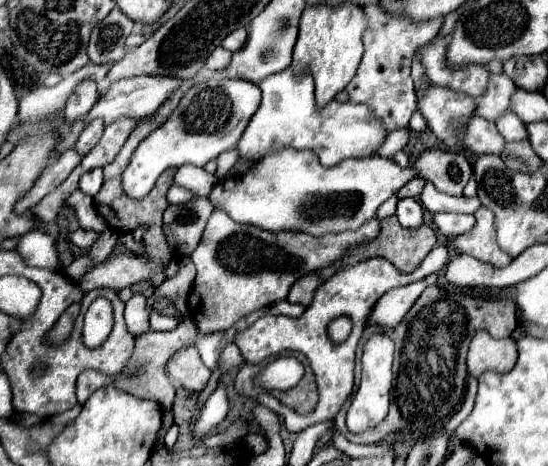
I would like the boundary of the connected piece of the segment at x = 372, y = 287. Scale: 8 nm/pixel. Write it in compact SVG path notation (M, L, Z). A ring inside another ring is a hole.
M437 244L427 258L411 272L411 274L403 274L399 272L389 260L385 258L367 258L363 262L351 264L347 268L337 270L327 282L323 282L317 288L317 294L313 294L313 302L307 306L305 314L299 318L289 318L289 316L263 316L259 318L255 324L251 324L247 330L239 332L235 336L235 344L241 350L241 356L245 358L245 362L249 364L261 364L263 358L267 356L279 356L281 352L287 350L297 350L301 354L307 356L311 370L317 378L317 388L319 388L319 404L315 408L315 412L311 416L301 416L295 410L283 406L275 396L263 392L259 394L257 402L267 406L269 410L273 410L275 414L279 414L283 418L283 424L289 432L301 432L307 426L313 426L317 422L325 422L325 420L335 420L337 412L341 410L341 406L345 404L345 400L351 396L353 392L353 368L355 368L355 348L357 342L361 338L363 326L375 306L375 302L391 288L397 286L405 286L409 282L417 282L423 280L425 276L439 272L445 264L449 262L449 252L445 244ZM339 316L349 316L353 320L353 330L351 336L343 342L343 344L333 344L327 336L327 324L333 318Z

